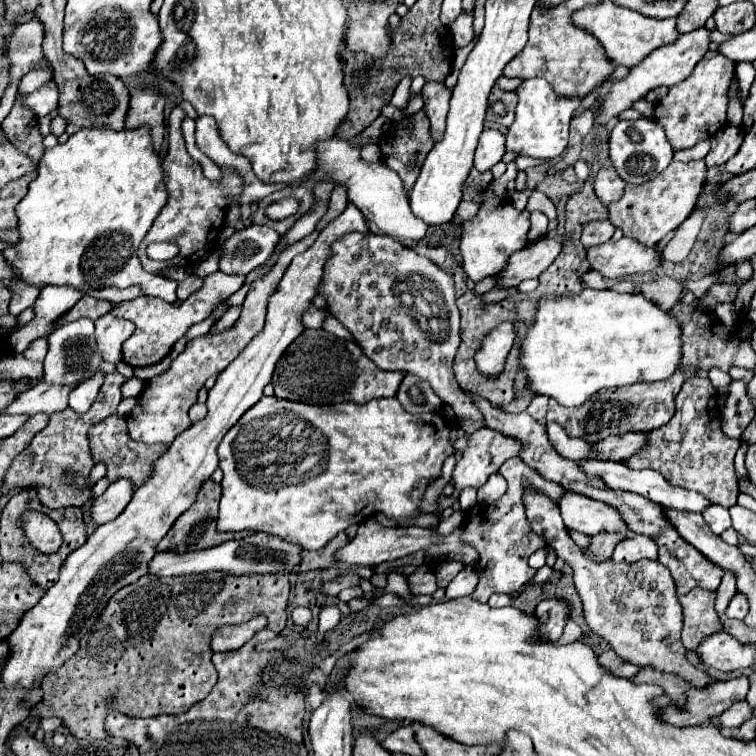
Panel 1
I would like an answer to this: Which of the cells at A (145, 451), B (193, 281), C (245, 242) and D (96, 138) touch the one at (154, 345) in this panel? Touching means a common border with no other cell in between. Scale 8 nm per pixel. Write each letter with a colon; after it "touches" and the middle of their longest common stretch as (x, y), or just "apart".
A: apart
B: touches (195, 290)
C: touches (231, 274)
D: touches (159, 298)

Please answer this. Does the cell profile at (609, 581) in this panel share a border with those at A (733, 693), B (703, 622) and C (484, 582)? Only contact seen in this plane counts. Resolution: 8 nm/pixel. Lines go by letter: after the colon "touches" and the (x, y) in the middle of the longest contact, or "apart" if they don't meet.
A: touches (703, 687)
B: touches (682, 623)
C: touches (525, 511)

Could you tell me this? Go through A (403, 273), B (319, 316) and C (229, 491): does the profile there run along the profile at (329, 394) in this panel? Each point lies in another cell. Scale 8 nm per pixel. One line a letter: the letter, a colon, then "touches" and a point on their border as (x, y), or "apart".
A: touches (374, 362)
B: touches (314, 328)
C: touches (333, 403)

